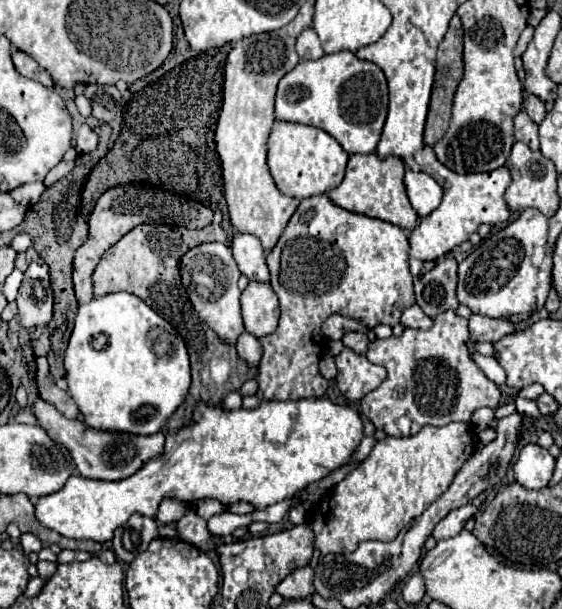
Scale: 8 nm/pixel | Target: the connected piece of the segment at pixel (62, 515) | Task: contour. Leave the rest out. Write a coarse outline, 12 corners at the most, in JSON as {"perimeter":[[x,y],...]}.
{"perimeter":[[327,398],[225,410],[133,476],[35,504],[107,542],[165,498],[263,510],[349,462],[361,416]]}

